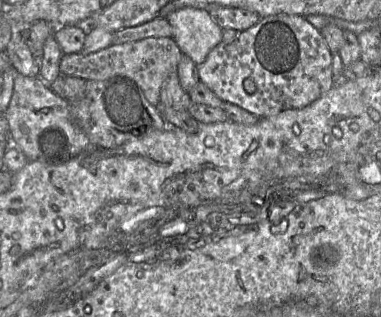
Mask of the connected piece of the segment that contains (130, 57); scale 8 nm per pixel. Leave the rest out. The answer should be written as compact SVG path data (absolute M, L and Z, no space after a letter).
M151 37L135 42L111 44L94 53L63 54L60 74L80 77L83 80L106 80L114 76L124 76L133 80L143 91L148 102L159 104L161 88L167 78L177 72L182 52L173 38Z

